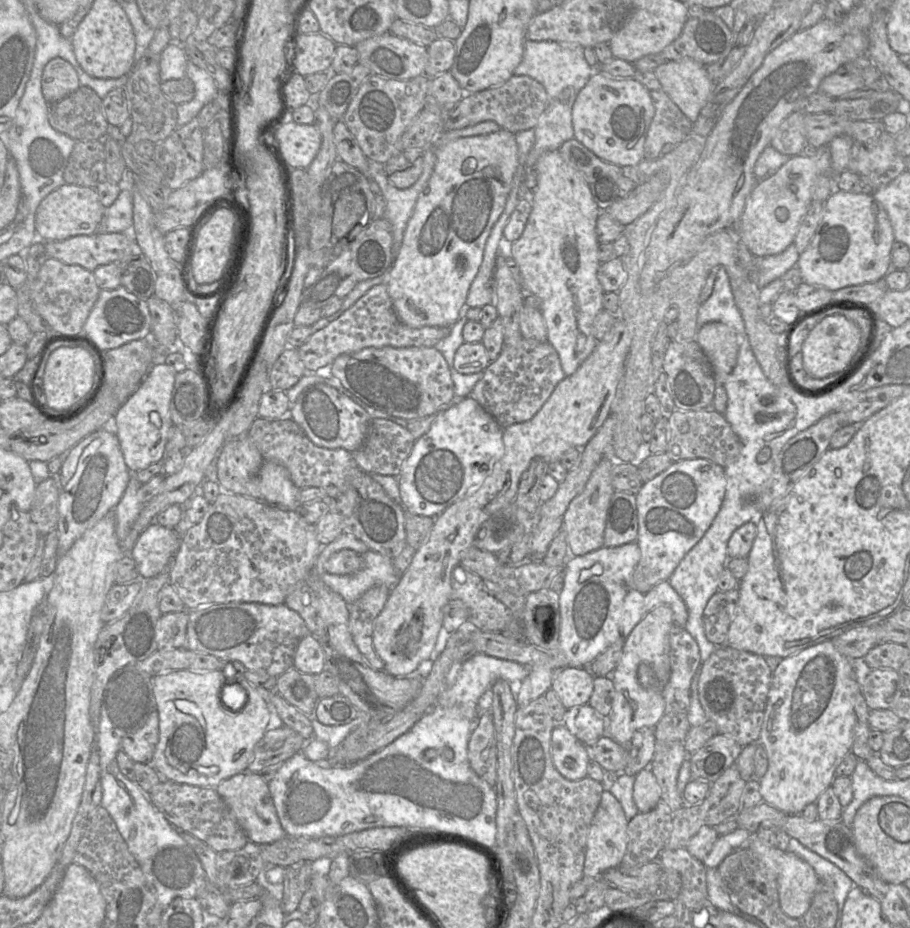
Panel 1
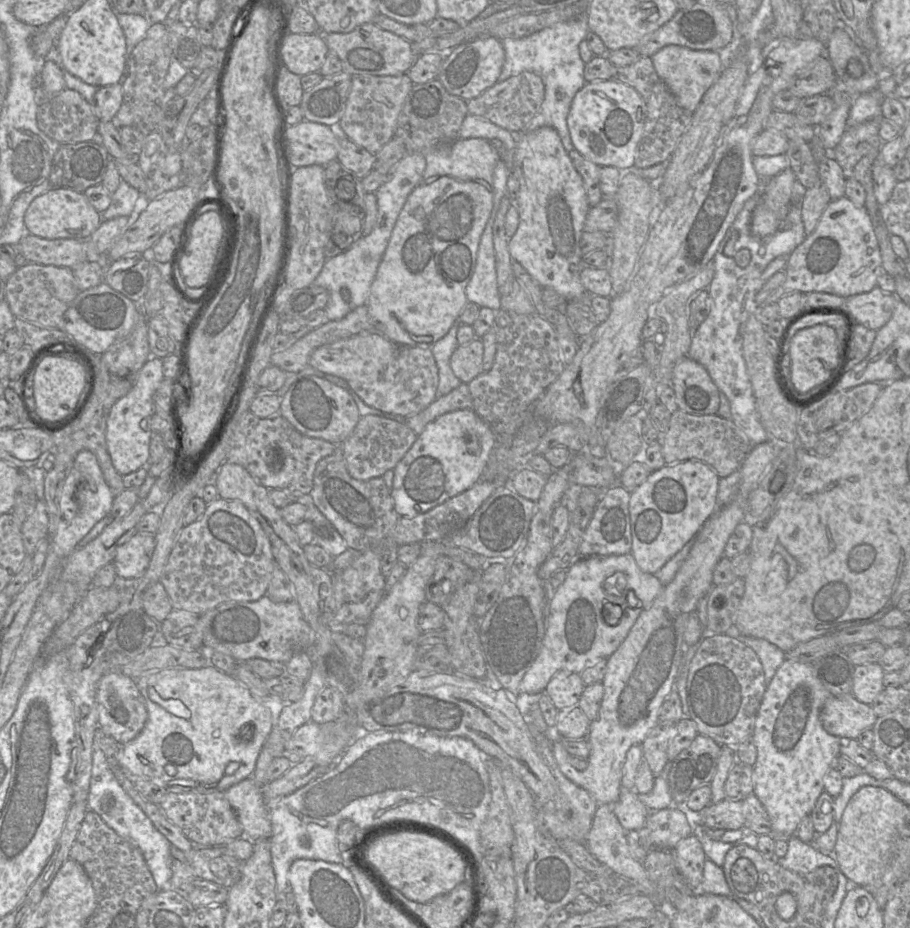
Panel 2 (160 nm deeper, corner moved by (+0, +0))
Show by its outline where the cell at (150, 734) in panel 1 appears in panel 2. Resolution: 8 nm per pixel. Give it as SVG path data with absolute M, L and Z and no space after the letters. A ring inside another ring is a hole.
M118 671L104 675L97 685L99 729L123 745L141 732L148 718L145 700L137 687L136 680Z

